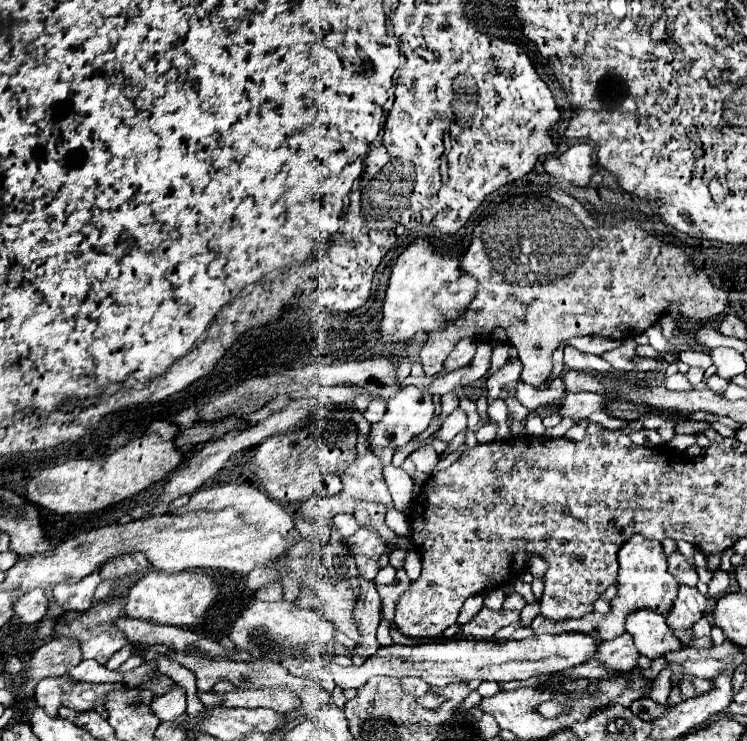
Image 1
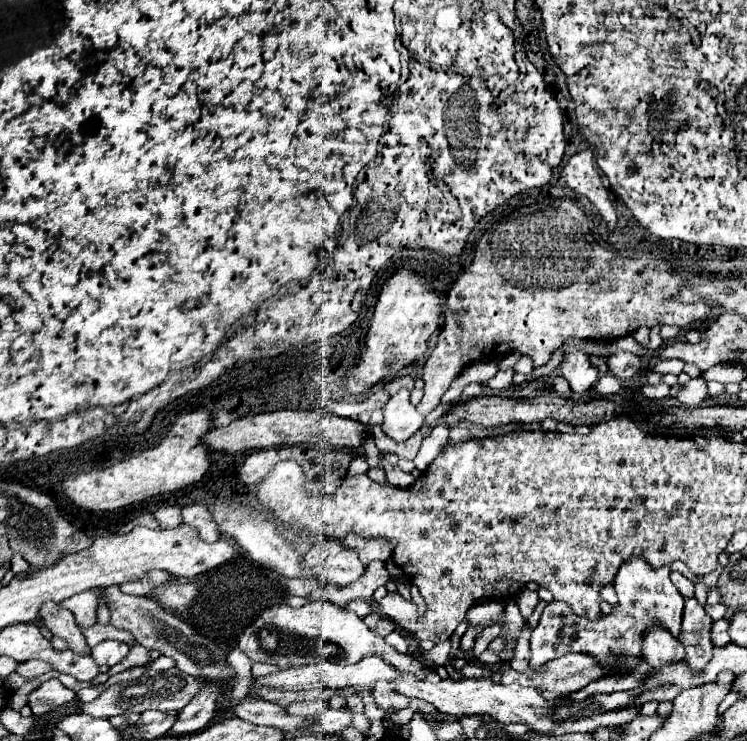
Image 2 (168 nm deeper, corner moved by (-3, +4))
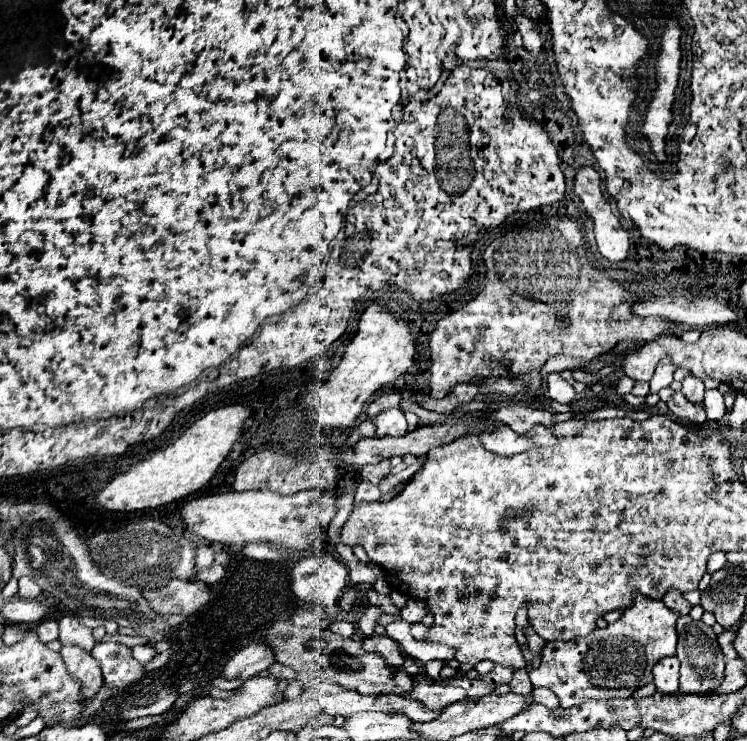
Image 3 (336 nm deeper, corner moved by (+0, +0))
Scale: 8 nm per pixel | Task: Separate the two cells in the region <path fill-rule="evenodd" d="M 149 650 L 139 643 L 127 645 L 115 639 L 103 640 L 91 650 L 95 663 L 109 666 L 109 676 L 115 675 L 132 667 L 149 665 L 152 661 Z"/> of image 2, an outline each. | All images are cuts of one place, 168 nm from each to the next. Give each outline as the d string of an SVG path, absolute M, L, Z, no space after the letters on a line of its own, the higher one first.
M115 639L103 640L96 644L91 650L95 663L99 666L115 666L128 656L130 645L119 642Z
M135 642L133 645L130 645L129 650L128 656L126 656L124 660L109 668L107 672L109 676L129 670L132 667L145 666L151 663L152 659L149 656L150 651L143 645Z

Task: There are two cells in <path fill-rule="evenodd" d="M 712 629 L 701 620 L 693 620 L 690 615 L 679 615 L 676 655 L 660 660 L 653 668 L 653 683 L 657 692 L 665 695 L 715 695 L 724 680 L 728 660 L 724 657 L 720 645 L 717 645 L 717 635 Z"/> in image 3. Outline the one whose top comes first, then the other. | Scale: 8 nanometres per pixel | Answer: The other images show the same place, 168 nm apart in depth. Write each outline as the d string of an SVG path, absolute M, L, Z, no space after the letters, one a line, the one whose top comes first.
M679 615L677 621L678 642L676 657L680 660L679 694L713 696L722 685L727 663L720 645L717 645L717 635L701 620L693 620L690 615Z
M675 655L660 660L653 668L653 683L657 692L665 695L675 695L679 693L679 669L681 662Z

